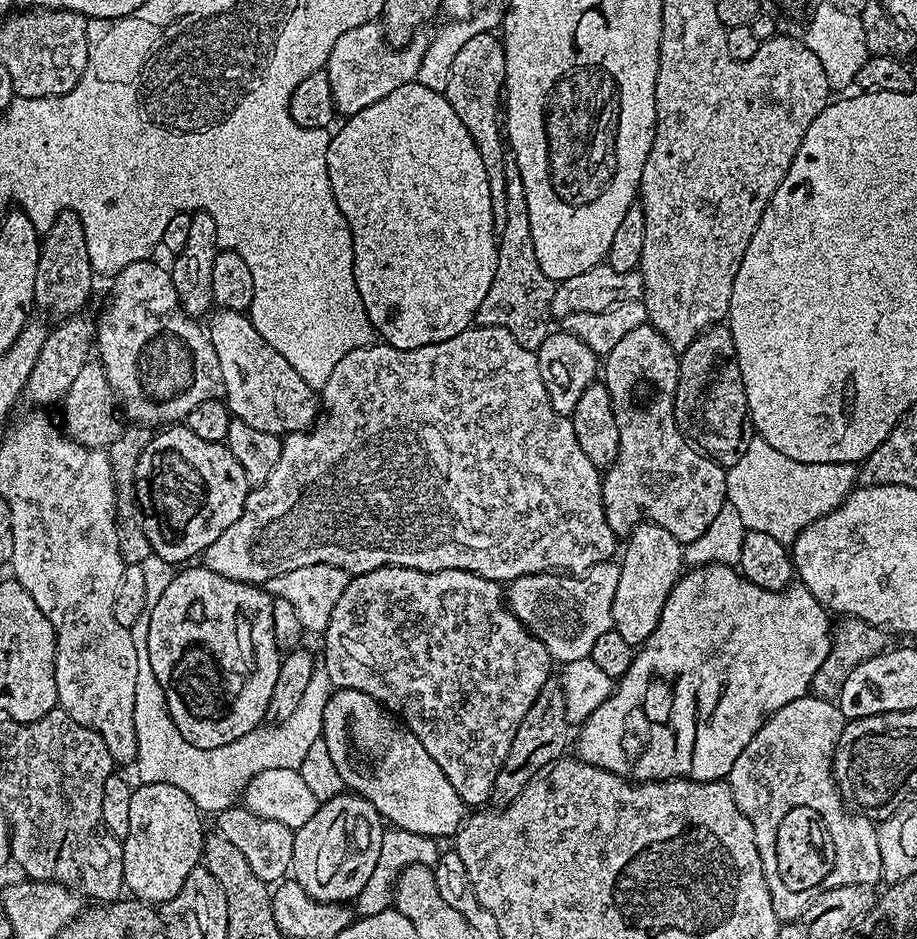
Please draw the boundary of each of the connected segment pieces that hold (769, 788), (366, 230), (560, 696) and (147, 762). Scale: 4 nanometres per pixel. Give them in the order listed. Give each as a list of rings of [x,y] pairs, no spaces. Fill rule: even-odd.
[[[815,694],[794,698],[794,702],[786,702],[782,710],[778,710],[765,720],[758,734],[750,738],[750,746],[746,746],[742,754],[738,754],[734,766],[726,777],[727,786],[734,794],[734,802],[738,802],[738,810],[742,810],[742,814],[746,814],[754,826],[756,845],[762,858],[766,882],[774,902],[776,917],[781,922],[799,921],[807,913],[814,894],[821,890],[846,884],[875,885],[876,879],[878,881],[881,879],[884,870],[876,837],[878,828],[869,817],[848,811],[846,826],[840,830],[836,844],[830,846],[822,818],[816,812],[804,812],[798,806],[798,802],[808,802],[808,804],[832,802],[832,791],[838,787],[837,784],[830,784],[836,782],[834,753],[839,738],[844,733],[845,723],[839,703],[831,699]],[[750,766],[756,766],[756,770],[752,772]]]
[[[419,82],[398,86],[386,98],[374,102],[374,106],[366,106],[366,110],[358,110],[358,114],[347,117],[340,129],[328,141],[326,166],[330,174],[330,186],[334,198],[338,202],[338,210],[346,218],[352,231],[352,249],[354,250],[354,278],[358,286],[358,294],[362,298],[362,306],[370,318],[375,335],[381,341],[398,350],[414,350],[422,346],[430,346],[438,342],[446,342],[468,328],[473,327],[478,306],[482,306],[482,298],[486,298],[486,290],[490,290],[490,282],[494,282],[496,269],[496,246],[498,232],[494,226],[494,214],[490,202],[490,182],[486,178],[486,166],[482,166],[482,154],[478,154],[478,146],[474,146],[474,138],[470,138],[470,130],[454,114],[454,106],[444,93],[428,89]]]
[[[549,678],[542,686],[542,690],[538,694],[538,698],[534,698],[534,706],[530,706],[530,710],[526,710],[526,718],[522,718],[522,722],[518,726],[518,730],[514,734],[514,742],[510,742],[510,754],[506,758],[506,762],[502,766],[502,770],[496,779],[494,789],[497,797],[504,796],[505,801],[513,800],[514,797],[522,791],[533,778],[541,775],[549,766],[556,763],[565,755],[564,747],[569,747],[570,736],[568,740],[567,732],[570,731],[570,725],[567,720],[567,706],[565,701],[565,692],[563,687],[555,679]]]
[[[145,610],[130,631],[134,638],[134,650],[138,650],[138,678],[134,681],[134,767],[140,775],[139,783],[173,784],[178,786],[178,790],[190,794],[201,813],[219,814],[227,808],[237,807],[254,774],[262,774],[262,770],[300,770],[305,767],[303,764],[307,762],[312,747],[321,743],[326,702],[334,691],[323,667],[316,667],[310,686],[306,686],[302,694],[302,702],[294,705],[285,720],[255,728],[234,742],[226,742],[226,746],[199,748],[178,734],[178,726],[174,726],[168,713],[162,686],[158,678],[154,678],[154,669],[150,667],[150,650],[146,646],[146,638],[150,634],[150,611]]]

